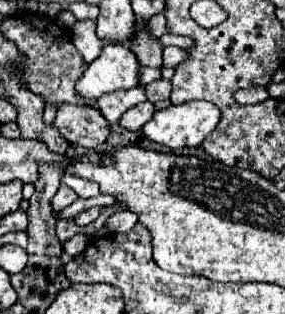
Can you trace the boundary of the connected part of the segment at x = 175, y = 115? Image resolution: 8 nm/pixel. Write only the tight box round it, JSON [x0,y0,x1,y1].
[142,100,220,148]

